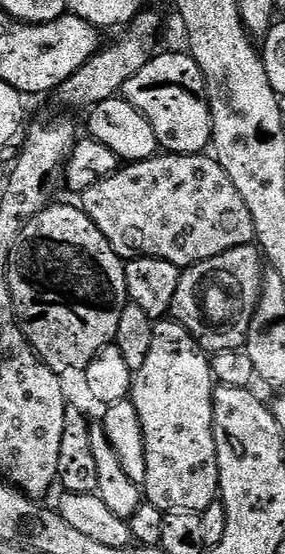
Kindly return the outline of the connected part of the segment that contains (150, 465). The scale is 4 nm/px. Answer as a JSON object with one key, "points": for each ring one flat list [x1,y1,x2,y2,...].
{"points":[[156,337,147,342,144,350,144,358,142,363,134,370,134,376,130,386,130,400,133,411,136,414,136,423,139,426,140,440,144,450,144,479,143,488,146,490,146,501,153,505,160,513,172,513,168,515,188,515,184,513,200,513,208,504,214,501,214,481,210,476,210,453,206,448,206,438,210,433,210,389,204,386,204,373,206,377,206,361,199,357,201,354,195,348,191,349,188,345,183,345,180,341,175,341,172,337]]}

